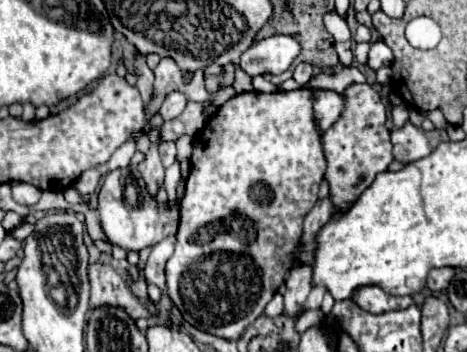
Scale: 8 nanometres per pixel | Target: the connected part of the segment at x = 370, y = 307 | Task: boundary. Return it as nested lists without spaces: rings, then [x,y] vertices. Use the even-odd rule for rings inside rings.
[[[360,286],[354,290],[352,300],[370,314],[382,314],[388,310],[408,308],[412,304],[410,296],[392,296],[392,294],[386,294],[380,286]]]

